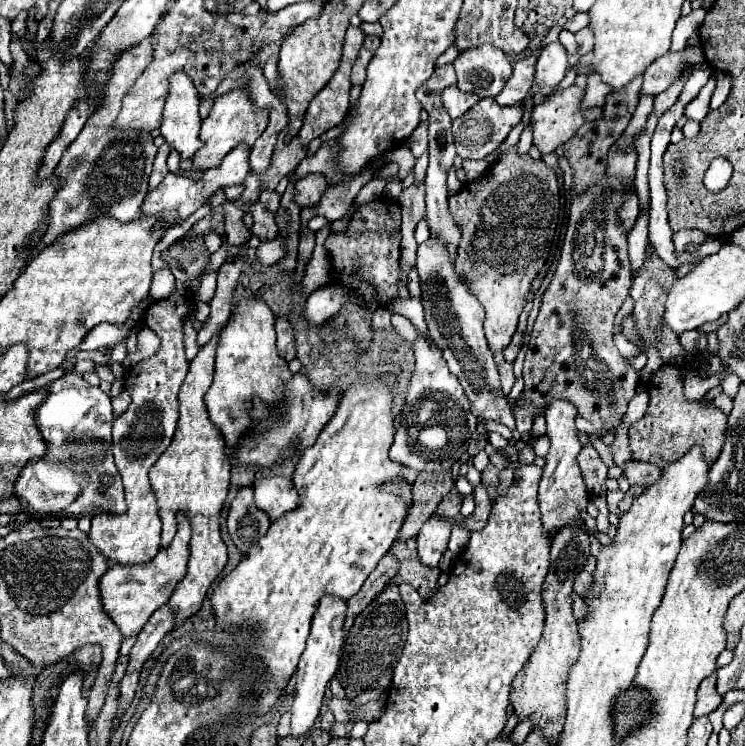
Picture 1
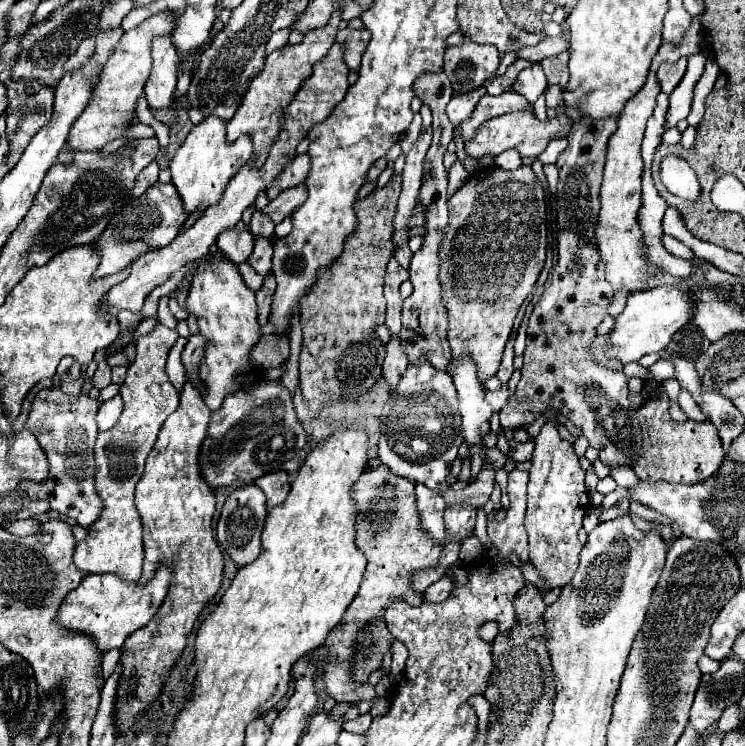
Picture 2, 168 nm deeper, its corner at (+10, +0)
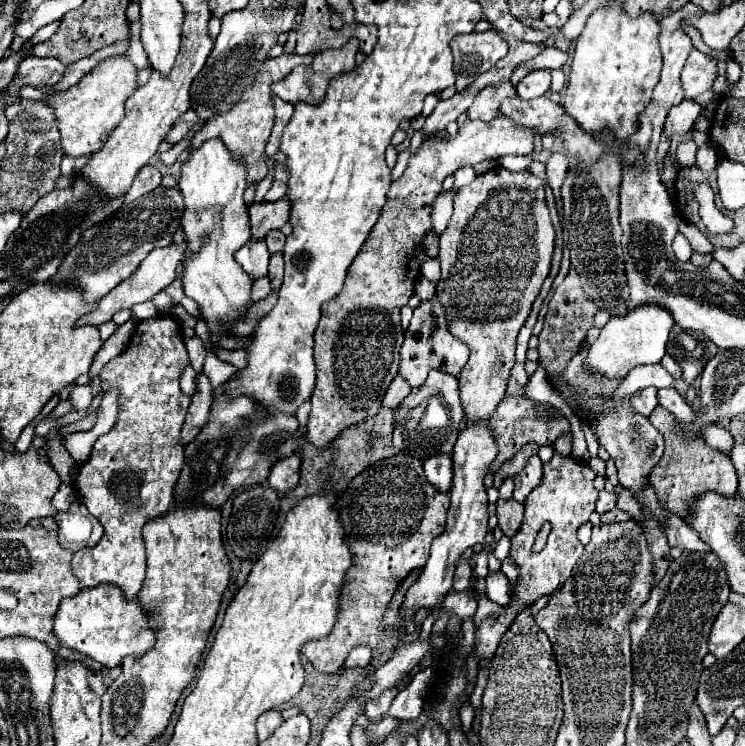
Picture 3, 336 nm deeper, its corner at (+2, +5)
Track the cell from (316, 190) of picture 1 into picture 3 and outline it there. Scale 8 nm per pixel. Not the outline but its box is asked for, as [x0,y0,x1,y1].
[249,198,289,238]

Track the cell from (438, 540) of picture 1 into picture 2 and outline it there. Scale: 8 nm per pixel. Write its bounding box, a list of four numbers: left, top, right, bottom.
[415,483,445,541]

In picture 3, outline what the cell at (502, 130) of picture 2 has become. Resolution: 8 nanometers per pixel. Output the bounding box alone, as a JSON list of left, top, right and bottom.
[307,116,535,448]

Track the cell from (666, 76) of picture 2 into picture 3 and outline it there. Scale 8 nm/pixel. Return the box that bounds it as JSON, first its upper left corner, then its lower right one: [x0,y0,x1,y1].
[681,50,715,100]

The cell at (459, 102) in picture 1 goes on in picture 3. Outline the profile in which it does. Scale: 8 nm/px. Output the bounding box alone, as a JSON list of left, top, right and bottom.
[467,82,515,122]

